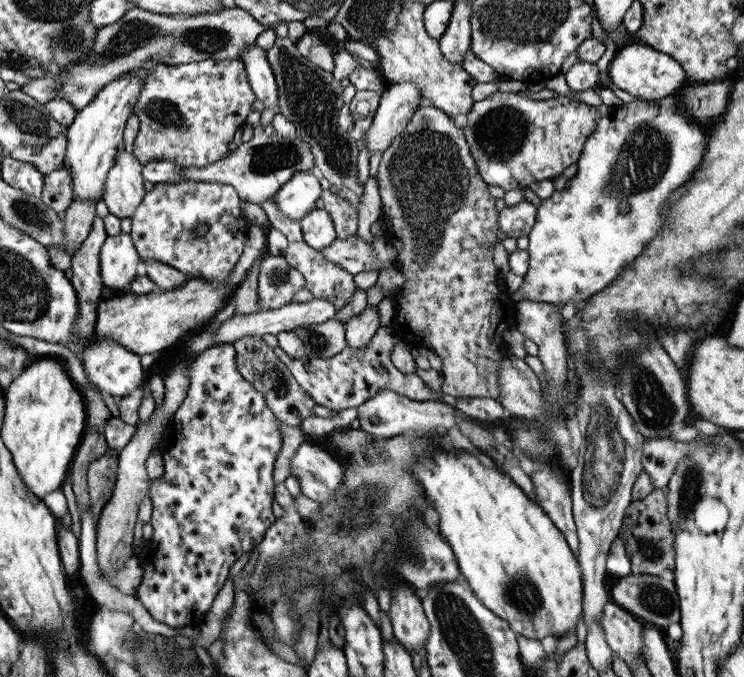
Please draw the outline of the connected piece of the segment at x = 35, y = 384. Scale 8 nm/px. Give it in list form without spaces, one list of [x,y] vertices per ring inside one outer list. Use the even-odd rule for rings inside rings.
[[[52,356],[36,357],[5,391],[1,436],[26,487],[41,500],[44,495],[61,490],[86,426],[85,398],[72,384],[64,363],[64,359]]]

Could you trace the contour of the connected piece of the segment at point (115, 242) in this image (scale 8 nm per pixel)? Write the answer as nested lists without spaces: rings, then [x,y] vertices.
[[[128,233],[108,236],[100,248],[99,267],[102,283],[110,288],[124,288],[137,278],[141,255]]]

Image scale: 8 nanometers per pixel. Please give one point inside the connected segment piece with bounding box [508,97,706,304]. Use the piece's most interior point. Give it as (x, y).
(639, 154)

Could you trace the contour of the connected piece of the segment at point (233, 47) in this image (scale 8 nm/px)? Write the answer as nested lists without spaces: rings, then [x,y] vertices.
[[[238,6],[196,16],[154,14],[134,7],[120,20],[97,32],[89,56],[70,63],[68,67],[62,67],[57,75],[47,72],[44,77],[31,78],[20,90],[43,105],[50,100],[68,100],[79,111],[92,102],[102,87],[150,59],[160,59],[160,64],[164,61],[168,65],[208,59],[240,59],[246,47],[254,44],[262,32],[274,30],[277,24],[262,25],[248,11]]]

